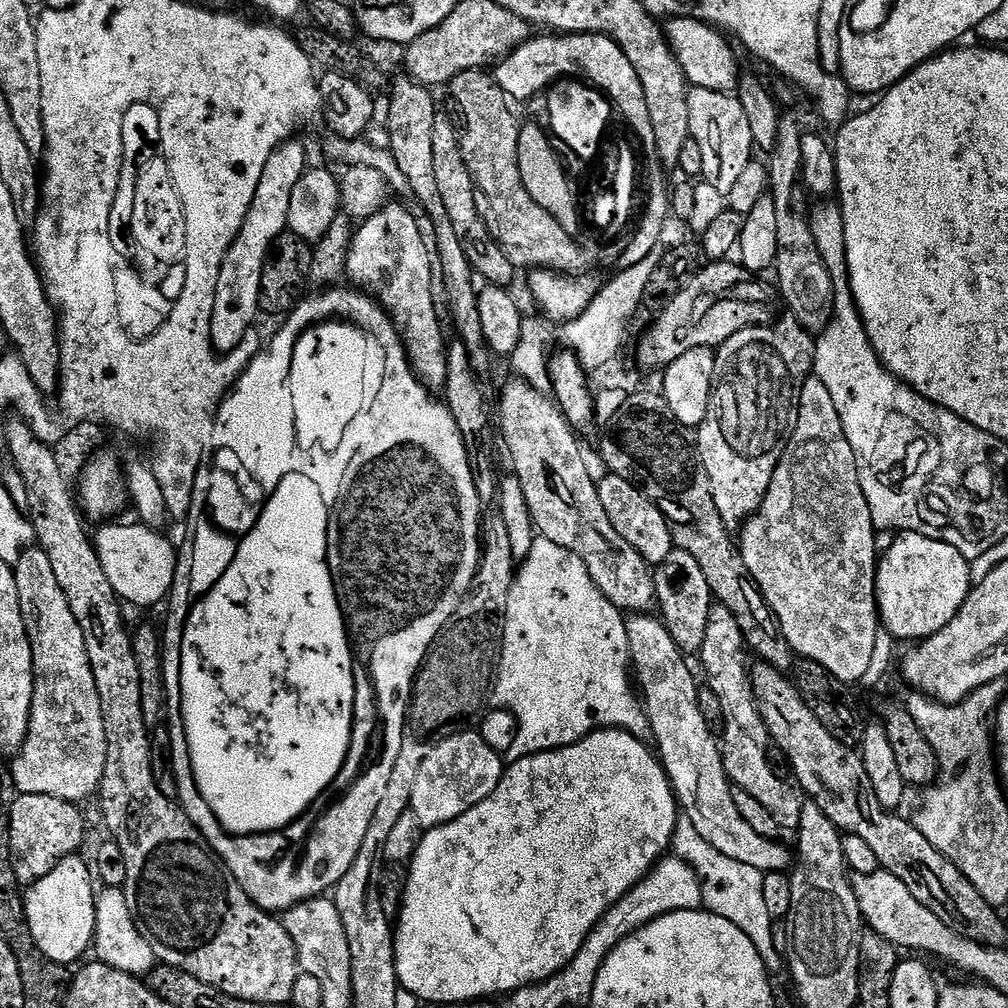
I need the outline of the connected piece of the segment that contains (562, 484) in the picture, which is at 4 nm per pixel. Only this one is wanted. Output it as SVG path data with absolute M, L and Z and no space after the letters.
M513 379L500 396L500 432L504 435L504 444L508 447L509 458L512 459L511 471L521 483L535 531L543 539L558 542L558 546L570 550L580 558L590 578L596 583L596 589L613 606L628 614L647 613L650 609L648 607L656 604L653 569L611 525L610 518L599 502L597 481L588 473L588 464L576 445L577 433L569 427L557 405L548 396L546 398L540 393L539 387L529 384L525 379Z

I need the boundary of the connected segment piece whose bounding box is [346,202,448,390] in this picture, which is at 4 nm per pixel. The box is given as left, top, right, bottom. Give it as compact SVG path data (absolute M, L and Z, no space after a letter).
M391 202L385 203L376 213L374 213L368 219L365 219L363 223L355 229L352 237L352 244L349 246L348 262L347 262L347 279L352 279L357 289L366 290L369 297L376 301L382 307L392 319L392 323L395 324L396 331L398 331L401 340L403 341L404 349L408 355L408 361L411 364L411 368L416 374L417 379L429 390L443 389L446 382L446 374L448 373L448 347L446 345L446 339L444 340L444 332L440 329L440 316L436 313L436 300L432 297L432 276L434 280L434 264L428 261L428 252L430 256L430 248L424 245L424 236L420 233L420 228L416 225L416 220L403 208L400 204L391 204Z

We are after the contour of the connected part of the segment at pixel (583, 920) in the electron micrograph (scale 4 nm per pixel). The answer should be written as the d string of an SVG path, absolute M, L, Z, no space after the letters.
M601 728L599 732L591 732L586 738L582 738L577 744L571 744L569 748L556 748L552 752L539 752L533 756L527 756L521 760L513 760L504 769L504 777L494 786L494 790L478 806L466 810L458 818L454 818L450 823L443 824L437 828L429 828L420 837L420 845L412 855L408 872L408 885L404 888L404 905L400 908L400 924L395 925L394 939L396 941L396 973L400 979L401 989L409 991L410 994L417 996L420 1002L428 1004L444 1004L450 1006L454 1002L466 1002L467 1000L487 1000L489 998L503 997L505 994L511 994L520 988L530 987L533 984L540 984L550 979L552 975L558 974L567 967L568 963L578 954L579 948L586 942L587 936L592 928L606 914L608 910L619 899L621 899L632 887L639 883L655 867L658 860L669 851L672 843L672 836L676 832L676 822L678 819L678 805L676 803L676 793L672 790L672 783L668 781L668 776L664 772L664 765L660 763L657 753L646 748L643 741L634 738L629 732L623 732L620 728Z

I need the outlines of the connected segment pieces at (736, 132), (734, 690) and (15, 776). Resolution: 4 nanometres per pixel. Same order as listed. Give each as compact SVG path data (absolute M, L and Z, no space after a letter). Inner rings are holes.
M695 86L688 90L688 110L691 137L702 150L702 180L714 186L715 190L727 194L741 177L742 170L754 160L754 145L750 138L750 121L746 119L746 110L742 110L742 102L735 95Z
M717 603L710 610L706 622L706 638L698 653L700 664L704 667L704 676L708 679L707 691L714 694L720 707L719 719L724 720L724 740L722 736L722 755L724 772L729 781L737 789L756 798L770 812L774 821L781 829L799 829L802 800L796 797L797 789L783 784L776 777L772 764L768 761L768 746L770 737L756 705L752 690L749 657L746 655L746 645L742 630L738 630L738 622L726 606ZM748 659L748 660L747 660Z
M28 546L23 549L21 555L17 558L14 565L16 573L16 585L18 586L18 602L22 610L24 625L30 638L32 647L32 661L34 662L34 694L32 695L32 705L30 706L30 726L24 739L24 746L20 749L16 760L12 764L12 780L16 783L16 792L20 794L46 794L50 798L59 800L69 800L71 804L79 805L80 800L88 800L97 795L100 790L100 783L106 770L106 722L102 722L102 698L98 698L98 686L94 682L94 670L90 666L90 658L86 650L86 638L82 638L82 626L78 626L78 618L70 610L66 602L66 596L62 594L62 588L58 586L58 580L54 578L54 568L50 566L50 560L38 546Z

